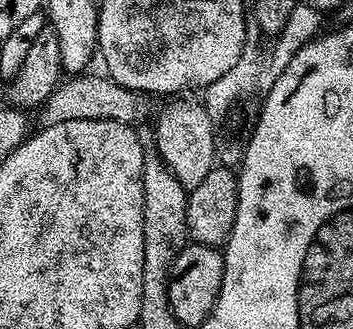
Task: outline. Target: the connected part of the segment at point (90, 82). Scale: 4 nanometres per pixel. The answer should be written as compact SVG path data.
M73 74L58 84L57 89L45 99L45 103L39 109L41 128L59 126L59 122L75 122L76 120L118 120L124 124L141 126L149 115L150 117L154 115L153 104L149 101L152 99L146 93L119 86L105 74L89 75Z

